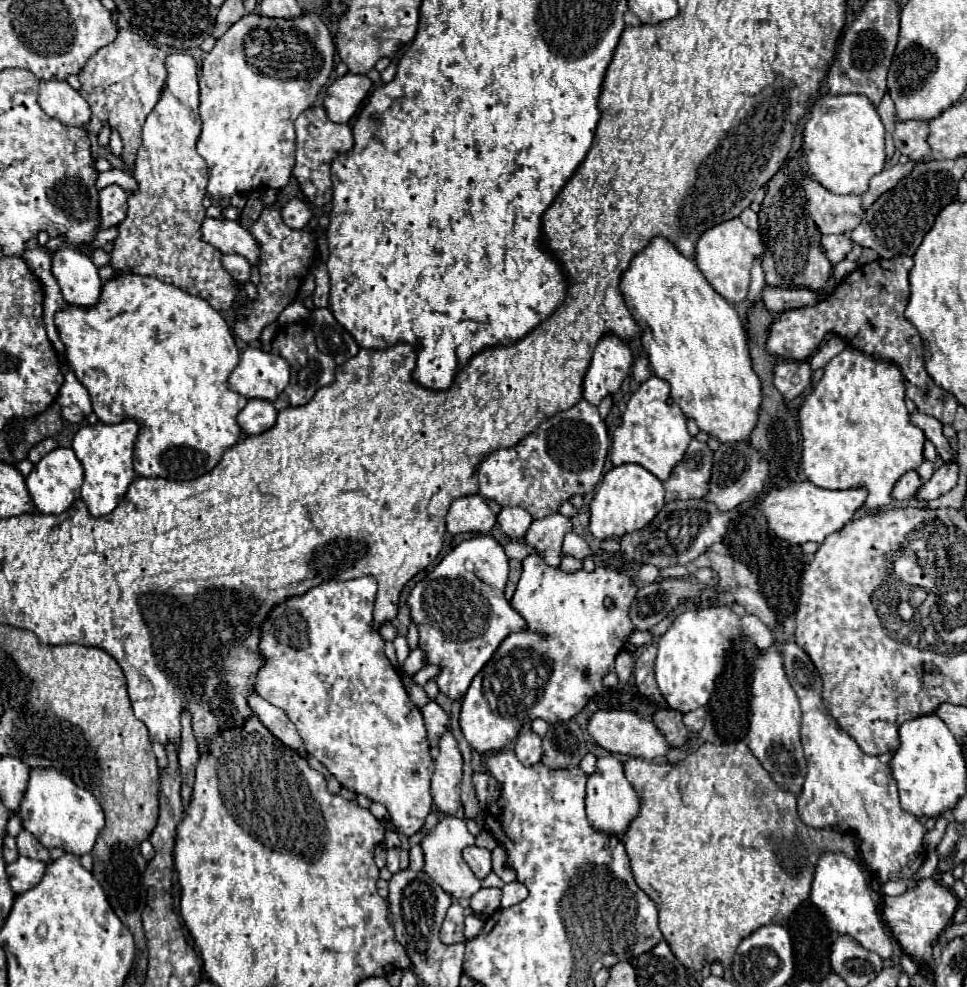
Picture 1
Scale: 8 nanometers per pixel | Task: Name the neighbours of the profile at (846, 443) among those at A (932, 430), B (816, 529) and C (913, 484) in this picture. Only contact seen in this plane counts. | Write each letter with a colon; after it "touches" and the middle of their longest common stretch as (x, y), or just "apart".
A: touches (917, 426)
B: touches (839, 489)
C: touches (899, 478)

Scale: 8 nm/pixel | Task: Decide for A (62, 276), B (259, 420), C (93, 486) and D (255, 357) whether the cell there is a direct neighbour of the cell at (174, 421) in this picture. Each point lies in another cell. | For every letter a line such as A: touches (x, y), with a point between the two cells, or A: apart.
A: touches (91, 306)
B: touches (238, 421)
C: touches (134, 443)
D: touches (230, 375)

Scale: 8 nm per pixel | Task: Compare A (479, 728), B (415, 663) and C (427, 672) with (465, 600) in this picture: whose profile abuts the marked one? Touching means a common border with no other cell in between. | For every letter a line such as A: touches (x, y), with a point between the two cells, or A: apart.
A: touches (500, 645)
B: touches (424, 652)
C: touches (439, 672)

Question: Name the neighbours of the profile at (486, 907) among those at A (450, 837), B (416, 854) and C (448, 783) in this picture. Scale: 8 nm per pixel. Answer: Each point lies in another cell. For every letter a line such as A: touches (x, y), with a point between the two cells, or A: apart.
A: touches (474, 893)
B: apart
C: apart

